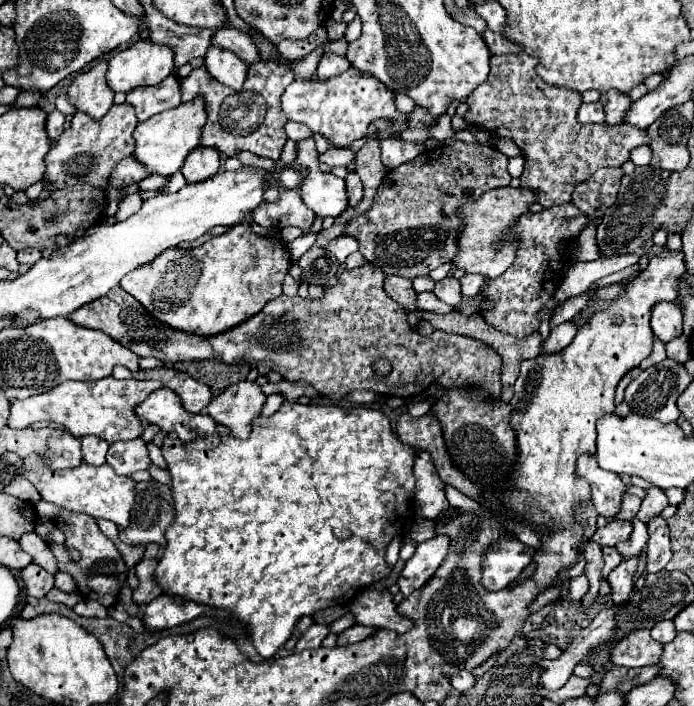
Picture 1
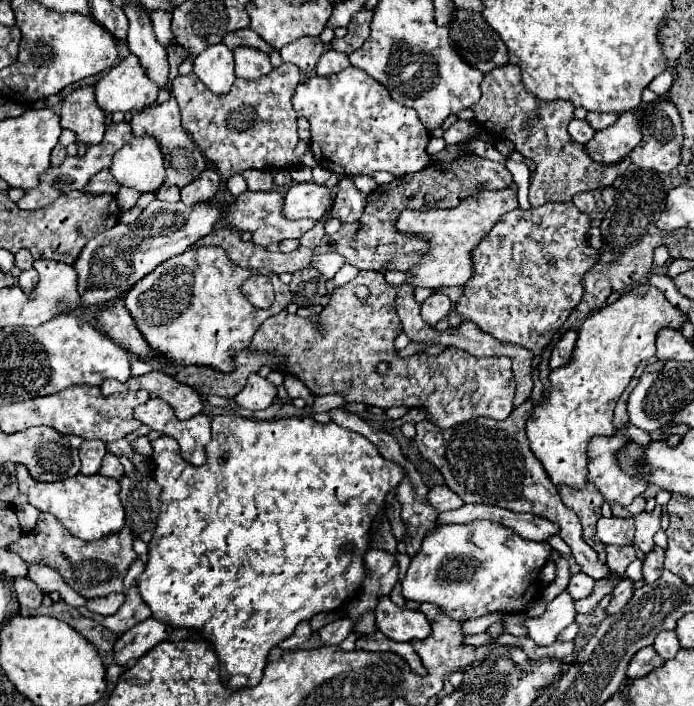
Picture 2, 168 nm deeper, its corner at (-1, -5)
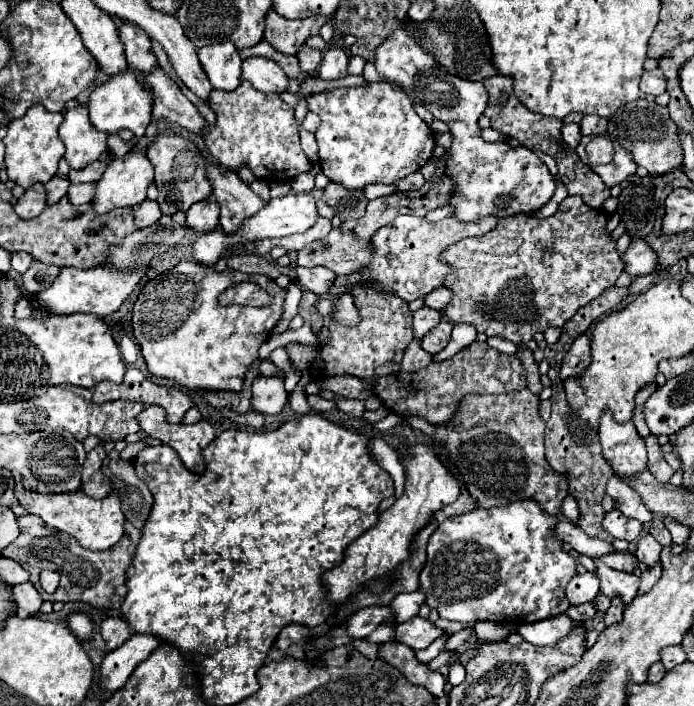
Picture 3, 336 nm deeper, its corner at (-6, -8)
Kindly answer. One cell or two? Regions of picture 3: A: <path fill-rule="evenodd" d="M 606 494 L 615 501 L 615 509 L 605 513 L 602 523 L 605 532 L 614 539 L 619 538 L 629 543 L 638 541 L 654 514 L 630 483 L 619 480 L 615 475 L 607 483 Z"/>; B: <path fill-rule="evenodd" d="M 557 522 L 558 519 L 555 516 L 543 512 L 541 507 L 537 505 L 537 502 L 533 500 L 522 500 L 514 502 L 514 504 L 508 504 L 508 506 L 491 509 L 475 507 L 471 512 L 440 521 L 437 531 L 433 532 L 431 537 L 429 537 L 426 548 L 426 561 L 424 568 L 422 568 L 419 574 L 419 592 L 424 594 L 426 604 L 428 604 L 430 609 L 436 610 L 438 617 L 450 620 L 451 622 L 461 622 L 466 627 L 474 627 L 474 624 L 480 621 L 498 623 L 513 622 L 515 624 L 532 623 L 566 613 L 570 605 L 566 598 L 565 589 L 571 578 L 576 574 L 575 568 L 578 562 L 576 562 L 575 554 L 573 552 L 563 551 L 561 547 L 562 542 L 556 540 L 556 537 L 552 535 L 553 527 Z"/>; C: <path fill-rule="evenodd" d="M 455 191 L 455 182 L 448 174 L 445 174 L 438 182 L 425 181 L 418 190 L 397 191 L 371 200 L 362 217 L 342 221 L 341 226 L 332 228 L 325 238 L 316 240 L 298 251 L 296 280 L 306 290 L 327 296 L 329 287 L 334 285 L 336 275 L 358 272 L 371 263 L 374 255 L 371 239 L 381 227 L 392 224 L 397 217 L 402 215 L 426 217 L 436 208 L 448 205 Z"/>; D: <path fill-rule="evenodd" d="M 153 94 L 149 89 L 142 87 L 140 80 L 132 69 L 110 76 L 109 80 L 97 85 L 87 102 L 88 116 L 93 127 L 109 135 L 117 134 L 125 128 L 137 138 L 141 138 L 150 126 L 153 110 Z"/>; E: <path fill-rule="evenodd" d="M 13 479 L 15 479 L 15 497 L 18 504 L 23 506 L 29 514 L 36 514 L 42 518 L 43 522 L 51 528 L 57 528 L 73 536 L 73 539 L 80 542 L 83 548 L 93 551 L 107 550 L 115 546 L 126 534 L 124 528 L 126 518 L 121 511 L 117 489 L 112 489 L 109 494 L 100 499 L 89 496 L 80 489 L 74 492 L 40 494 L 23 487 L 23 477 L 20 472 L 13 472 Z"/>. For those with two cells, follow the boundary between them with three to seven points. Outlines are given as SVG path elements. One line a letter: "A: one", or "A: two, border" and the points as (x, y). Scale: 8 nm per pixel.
A: two, border (615, 509), (628, 517), (637, 519), (645, 526)
B: one
C: two, border (297, 267), (325, 265), (335, 275)
D: one
E: one

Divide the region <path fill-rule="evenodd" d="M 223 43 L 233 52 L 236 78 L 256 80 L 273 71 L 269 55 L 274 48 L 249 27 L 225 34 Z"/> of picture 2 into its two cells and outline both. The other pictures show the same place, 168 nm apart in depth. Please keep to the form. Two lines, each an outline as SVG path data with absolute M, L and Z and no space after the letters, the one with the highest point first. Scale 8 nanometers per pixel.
M249 27L225 34L223 43L232 52L238 47L252 47L253 49L263 51L265 55L270 55L274 51L274 48L269 43L266 43L259 33L252 32L252 29Z
M238 47L233 52L236 78L256 80L273 71L269 55L252 47Z

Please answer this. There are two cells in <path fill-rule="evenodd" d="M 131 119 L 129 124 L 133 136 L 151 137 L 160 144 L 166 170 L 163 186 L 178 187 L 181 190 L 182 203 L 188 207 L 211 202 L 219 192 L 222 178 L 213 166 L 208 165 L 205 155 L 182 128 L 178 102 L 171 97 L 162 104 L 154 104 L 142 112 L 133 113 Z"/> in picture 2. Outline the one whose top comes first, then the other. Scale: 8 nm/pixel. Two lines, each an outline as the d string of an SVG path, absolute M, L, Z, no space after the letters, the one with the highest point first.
M171 97L162 104L154 104L142 112L135 112L131 119L129 124L132 127L133 136L151 137L160 144L166 170L164 187L174 186L181 190L191 181L196 181L200 174L207 169L208 162L205 155L200 152L192 137L188 136L188 133L185 133L182 128L179 105L174 98Z
M208 165L200 177L196 181L191 181L190 184L185 185L181 189L181 200L184 205L192 207L194 205L200 205L200 203L208 203L213 200L216 193L221 186L221 176L213 168Z

